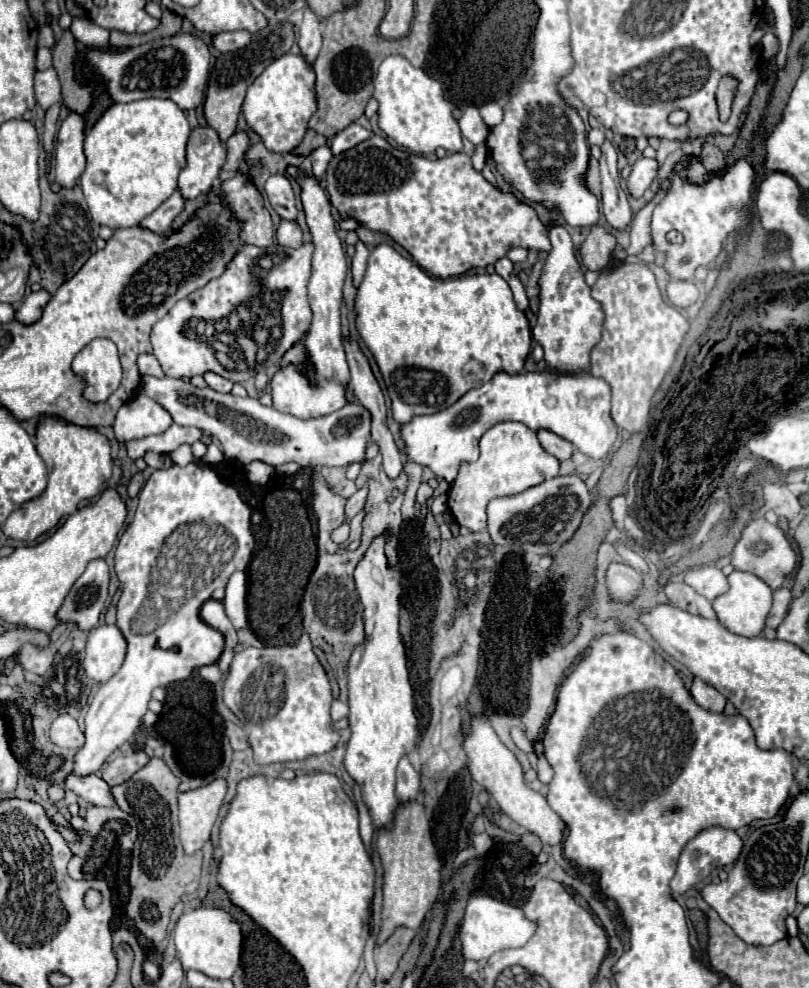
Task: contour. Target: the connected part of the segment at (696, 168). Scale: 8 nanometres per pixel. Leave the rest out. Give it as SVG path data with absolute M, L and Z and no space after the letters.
M696 162L696 164L690 166L690 170L688 170L688 180L690 180L692 184L704 184L704 182L708 180L708 172L704 170L704 166L702 166L700 162Z

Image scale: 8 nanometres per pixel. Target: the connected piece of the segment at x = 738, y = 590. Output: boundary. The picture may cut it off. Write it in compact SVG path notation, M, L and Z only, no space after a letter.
M734 570L728 576L728 582L730 582L730 590L712 602L720 624L726 626L730 632L746 636L746 638L760 636L764 626L766 626L766 616L768 616L770 606L772 606L774 590L758 576L754 576L750 572L740 572L740 570Z

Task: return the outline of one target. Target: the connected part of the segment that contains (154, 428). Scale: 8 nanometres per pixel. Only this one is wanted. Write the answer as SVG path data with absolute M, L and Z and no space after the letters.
M138 394L118 410L114 434L118 442L130 442L150 434L162 434L170 424L170 414L156 400Z

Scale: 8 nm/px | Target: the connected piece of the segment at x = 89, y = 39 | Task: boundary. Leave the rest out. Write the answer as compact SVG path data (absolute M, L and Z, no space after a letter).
M73 18L71 32L87 48L100 48L99 42L109 42L110 31L94 24L89 18Z

